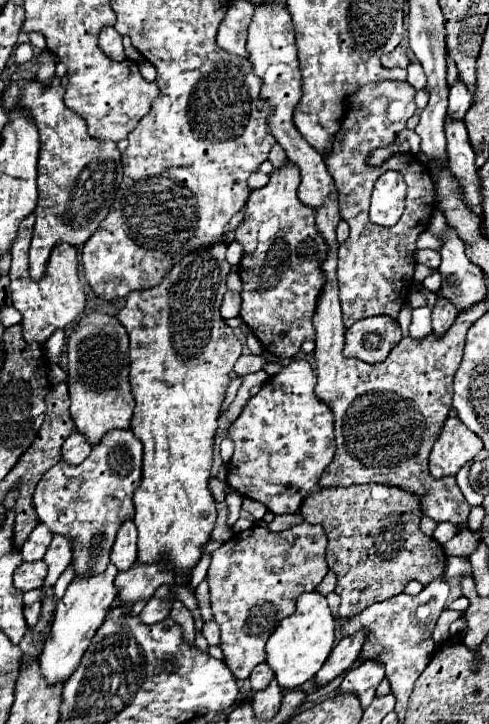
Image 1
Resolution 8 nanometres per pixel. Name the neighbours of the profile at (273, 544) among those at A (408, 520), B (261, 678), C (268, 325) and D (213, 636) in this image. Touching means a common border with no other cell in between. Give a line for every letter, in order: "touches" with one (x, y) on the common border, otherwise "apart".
A: touches (326, 540)
B: touches (255, 666)
C: apart
D: touches (219, 630)

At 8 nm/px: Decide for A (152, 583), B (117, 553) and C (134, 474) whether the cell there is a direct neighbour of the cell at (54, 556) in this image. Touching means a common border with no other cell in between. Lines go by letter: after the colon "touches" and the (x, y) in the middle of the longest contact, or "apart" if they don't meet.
A: apart
B: apart
C: touches (69, 542)

